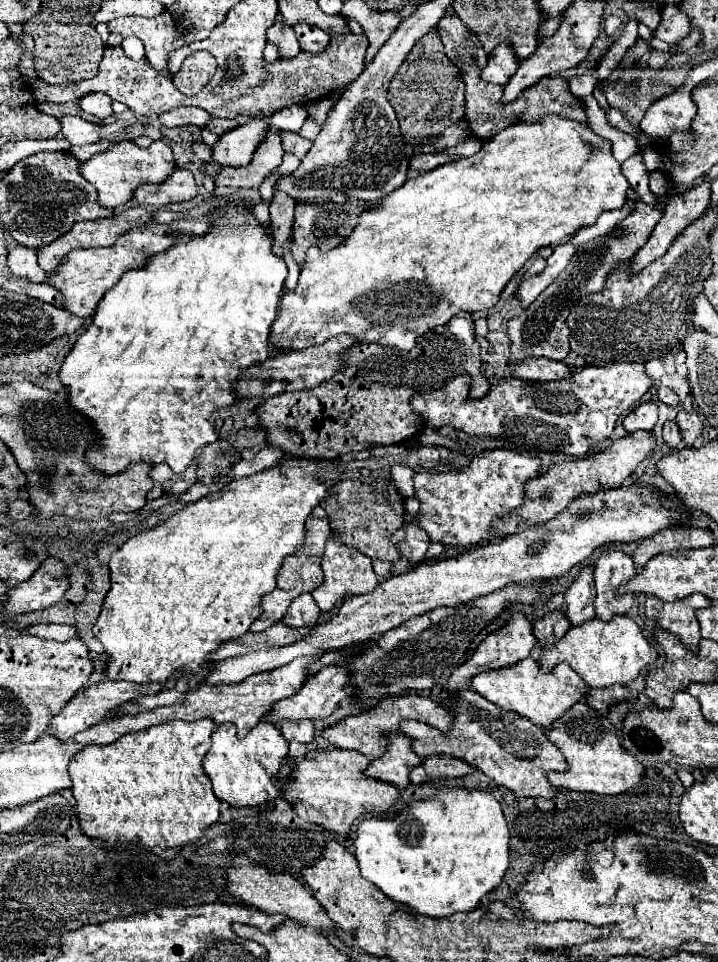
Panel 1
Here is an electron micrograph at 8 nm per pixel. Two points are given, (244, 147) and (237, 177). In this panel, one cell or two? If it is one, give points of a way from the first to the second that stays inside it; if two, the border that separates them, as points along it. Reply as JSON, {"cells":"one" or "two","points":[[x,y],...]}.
{"cells":"two","points":[[220,169],[223,167],[239,168],[247,166],[252,161],[254,152],[257,150],[260,142],[263,142],[264,138],[266,138],[269,125]]}

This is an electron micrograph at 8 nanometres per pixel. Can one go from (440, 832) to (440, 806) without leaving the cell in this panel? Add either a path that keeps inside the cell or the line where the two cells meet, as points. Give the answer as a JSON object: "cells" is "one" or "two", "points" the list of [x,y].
{"cells":"one","points":[[436,819]]}

